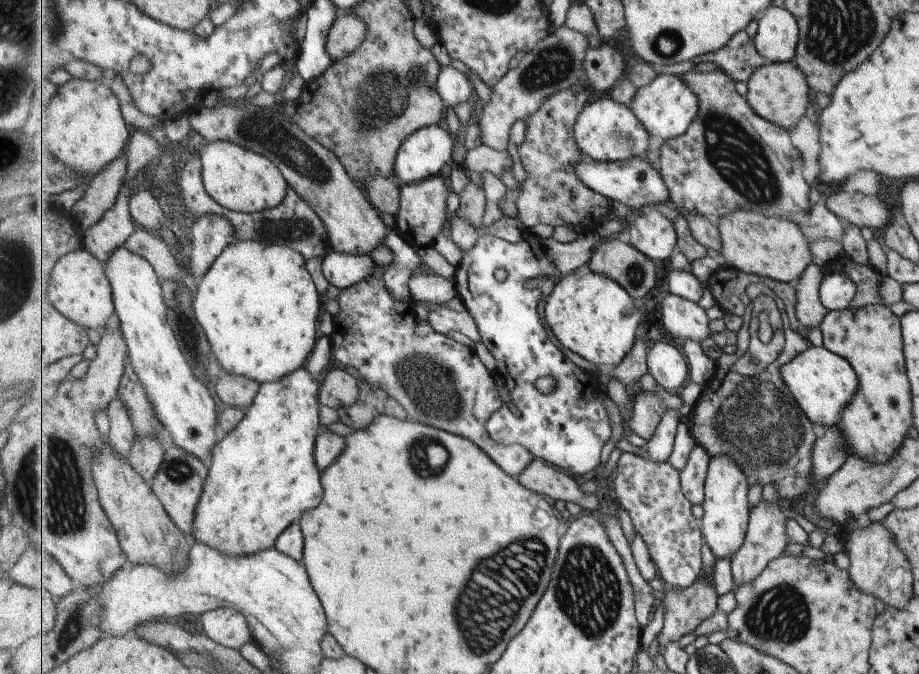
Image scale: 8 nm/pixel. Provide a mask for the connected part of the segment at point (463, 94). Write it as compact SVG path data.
M442 66L438 81L439 98L446 106L459 106L473 98L473 86L468 76L453 66Z

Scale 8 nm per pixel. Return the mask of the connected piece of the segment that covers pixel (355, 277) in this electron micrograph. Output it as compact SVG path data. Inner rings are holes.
M332 251L323 258L322 269L328 283L339 290L350 288L377 272L377 265L368 255Z

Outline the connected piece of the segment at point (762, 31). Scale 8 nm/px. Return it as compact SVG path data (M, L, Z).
M772 5L758 20L754 42L758 52L770 63L796 62L799 45L798 20L785 6Z

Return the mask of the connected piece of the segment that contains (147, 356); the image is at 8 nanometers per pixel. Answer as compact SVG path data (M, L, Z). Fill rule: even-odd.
M127 248L115 250L113 257L105 264L106 274L114 288L114 304L116 314L122 328L122 334L128 345L128 354L132 368L139 378L148 400L155 410L157 419L162 423L164 430L169 433L174 446L185 450L188 454L193 454L197 459L205 460L209 458L213 448L217 445L217 406L215 400L209 392L209 388L195 378L183 350L179 348L177 336L173 328L167 322L169 307L163 302L164 293L155 268L149 260L140 255L133 254Z

